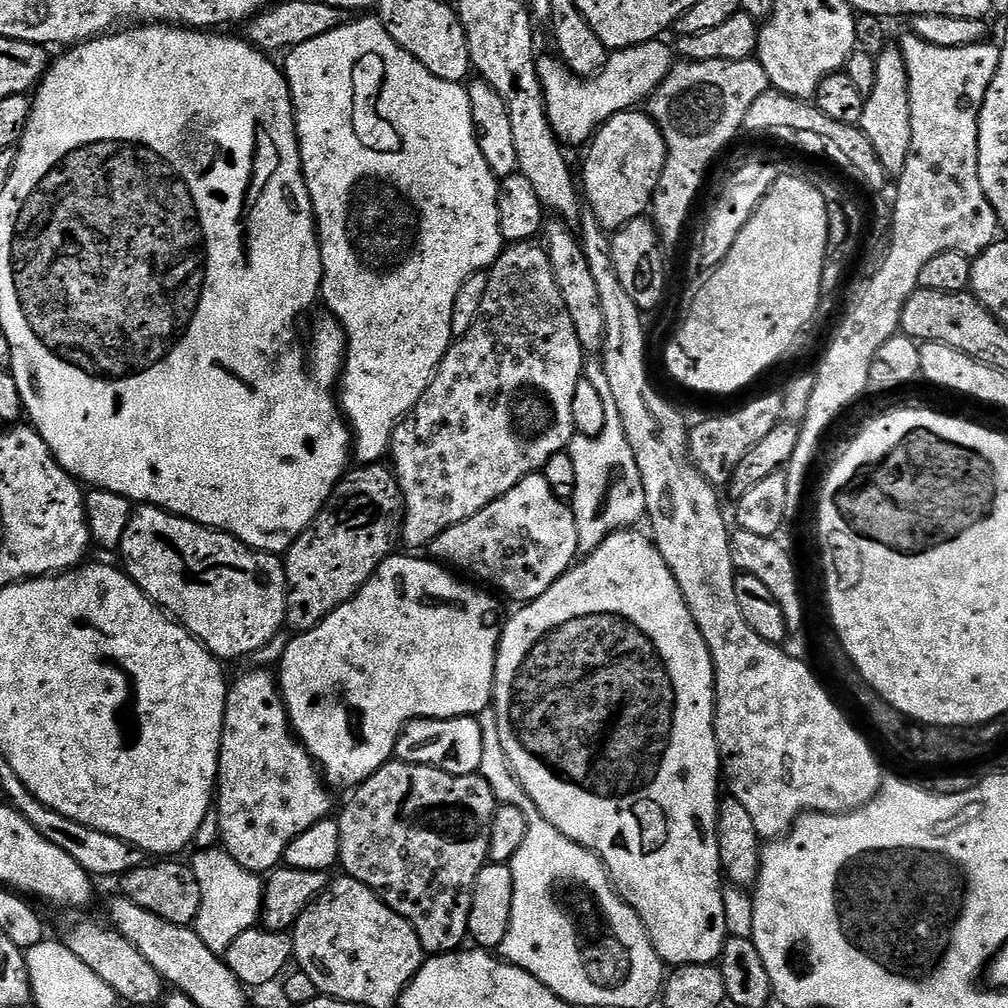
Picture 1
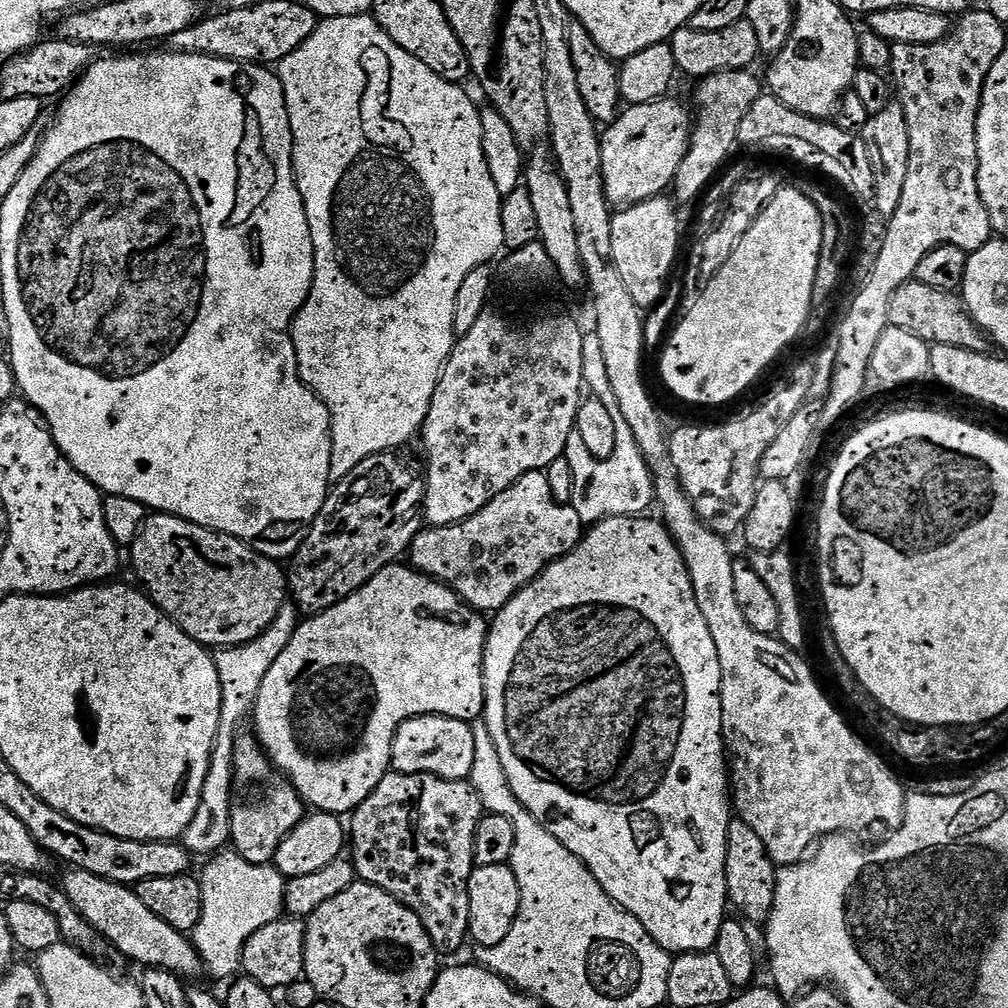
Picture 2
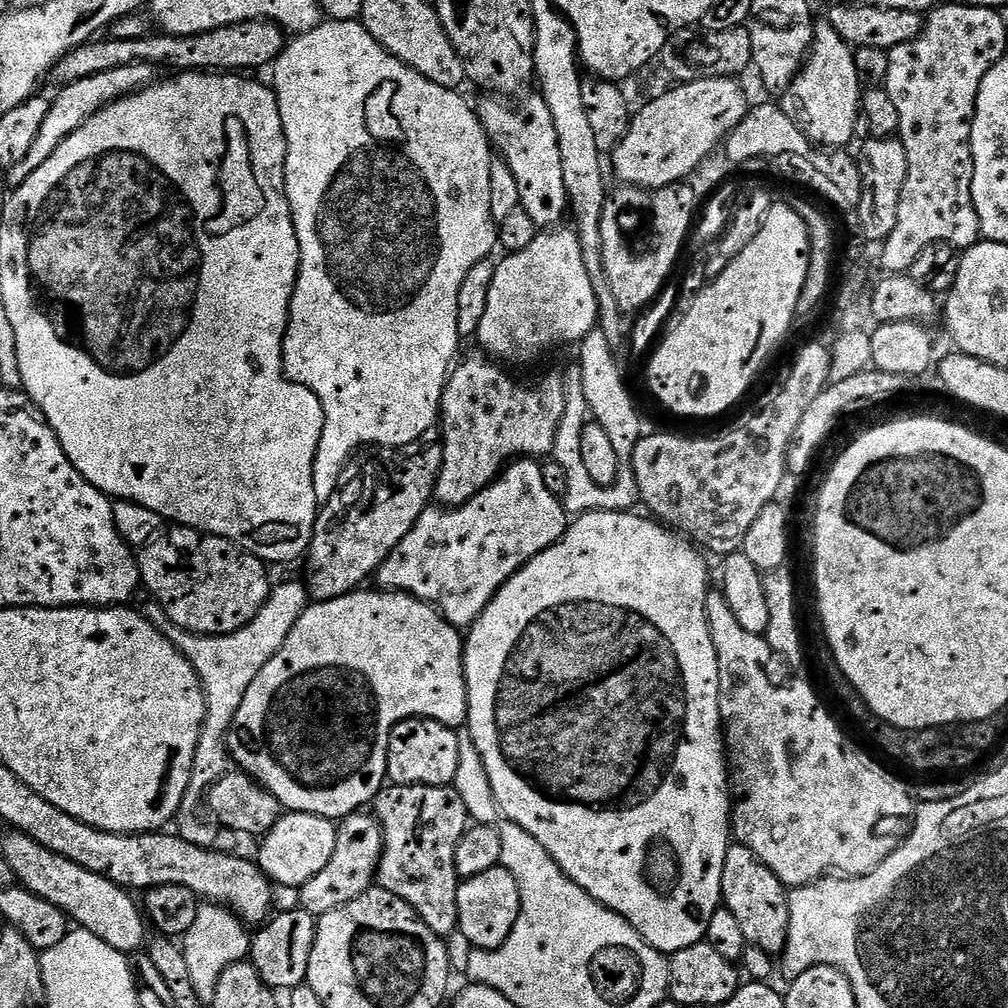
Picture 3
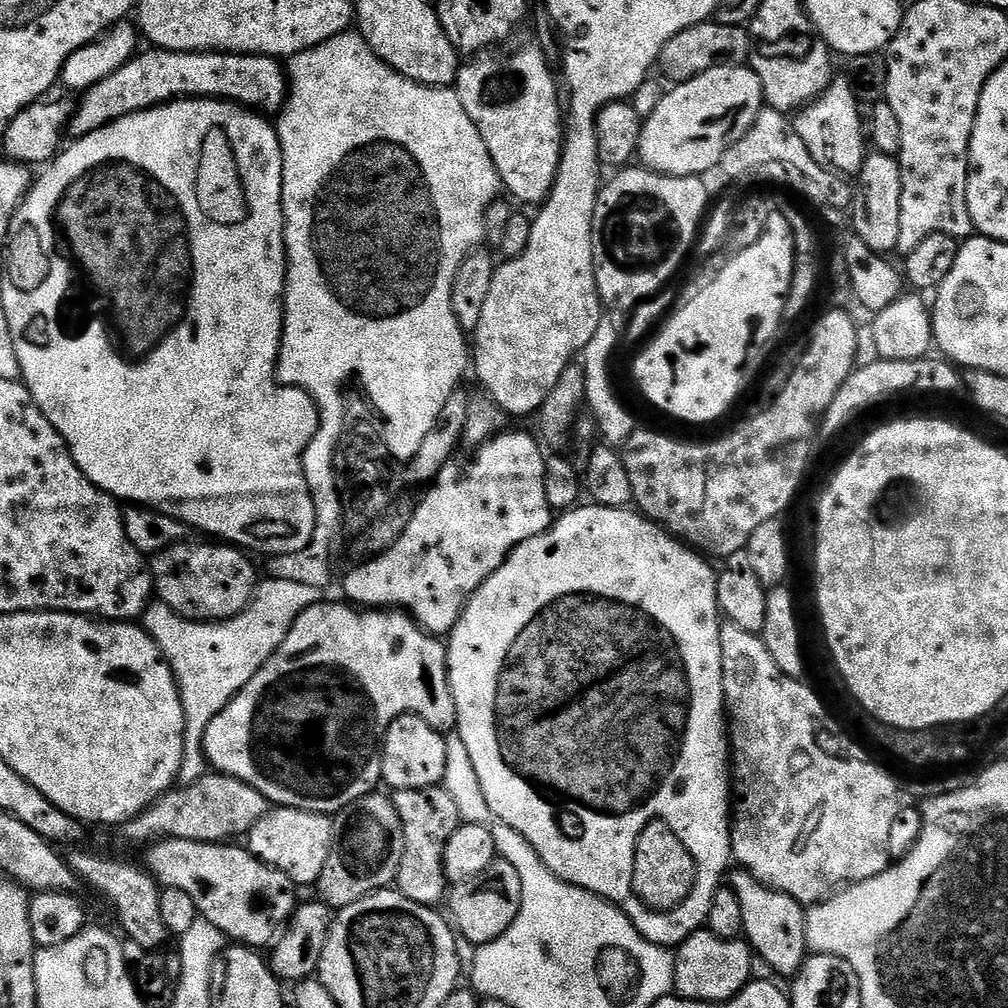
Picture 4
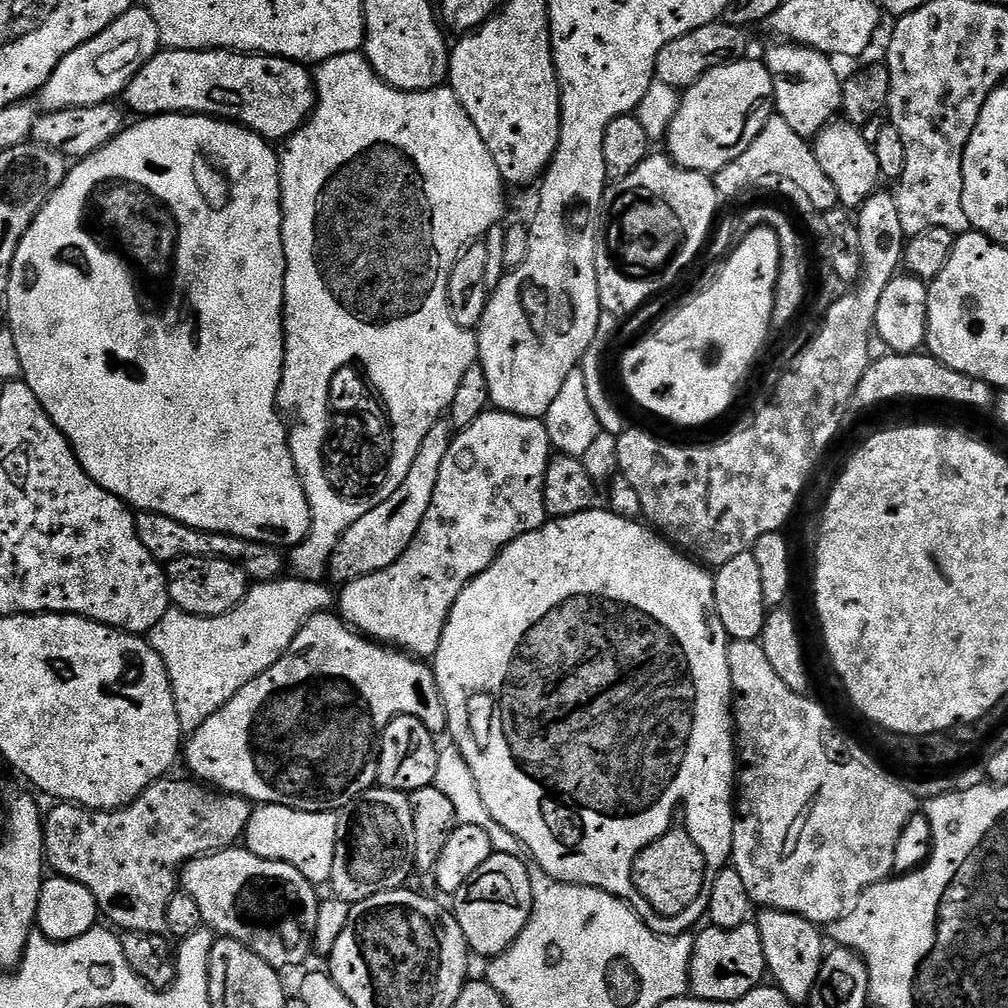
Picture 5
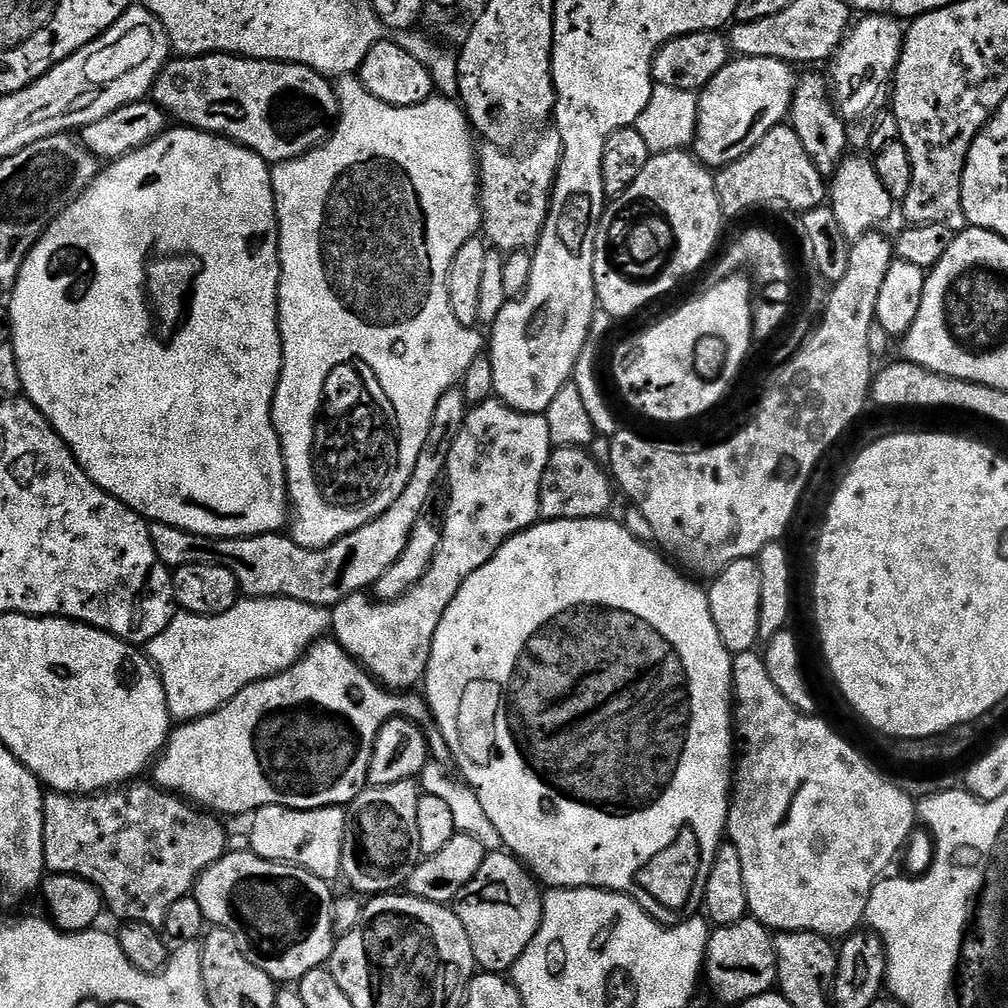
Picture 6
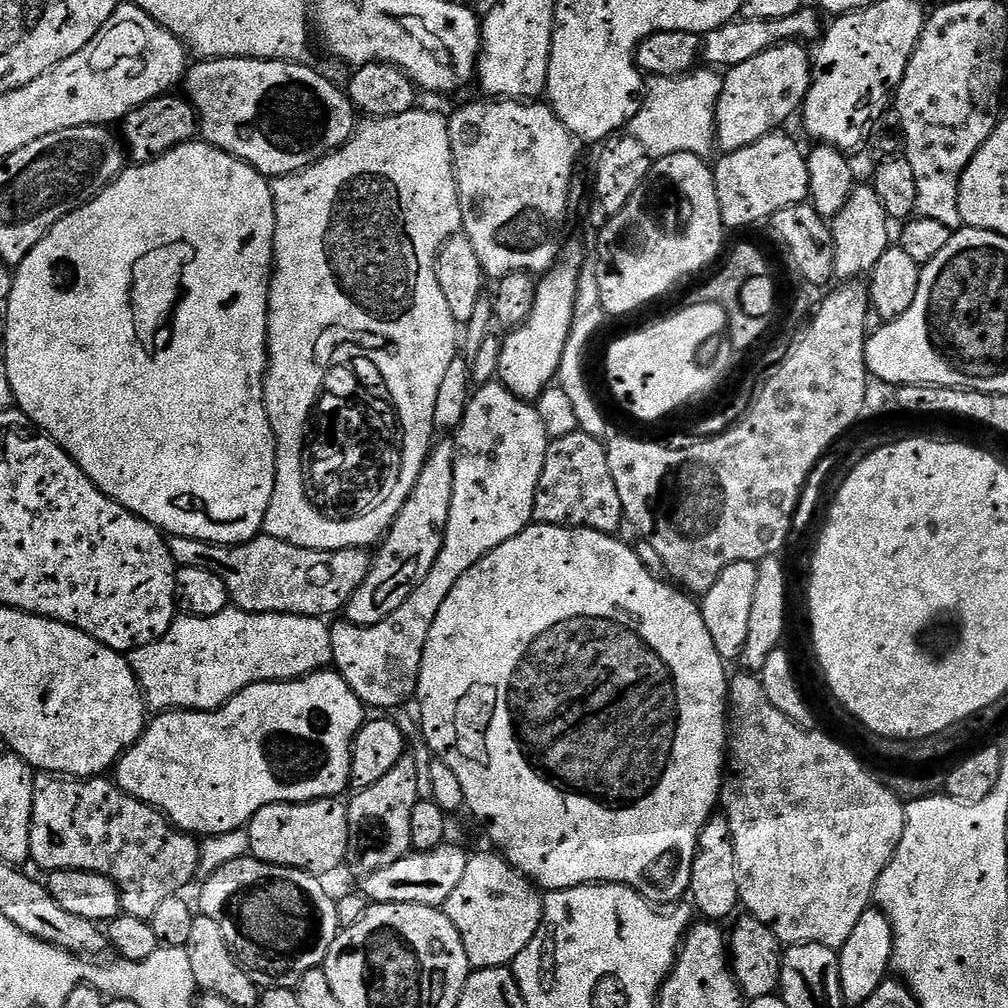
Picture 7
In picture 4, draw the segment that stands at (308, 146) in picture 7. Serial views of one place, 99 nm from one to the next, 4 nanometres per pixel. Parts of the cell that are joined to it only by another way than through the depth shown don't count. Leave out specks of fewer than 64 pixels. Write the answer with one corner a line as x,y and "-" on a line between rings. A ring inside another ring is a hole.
147,50
128,60
102,82
90,86
79,97
70,121
73,137
88,136
118,118
126,118
147,108
157,108
169,100
181,98
211,98
230,100
245,108
264,114
276,114
288,99
286,68
279,59
255,54
231,52
165,52

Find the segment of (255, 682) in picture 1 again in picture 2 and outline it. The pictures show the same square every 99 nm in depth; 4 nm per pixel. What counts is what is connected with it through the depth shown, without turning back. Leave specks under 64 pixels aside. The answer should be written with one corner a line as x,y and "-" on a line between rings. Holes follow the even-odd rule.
252,734
244,735
237,735
236,749
232,755
232,765
236,771
235,783
253,784
264,796
256,796
245,804
233,803
230,818
231,847
239,856
246,858
246,862
272,864
286,834
290,834
294,826
304,821
306,805
296,787
272,767
272,761
261,748
259,739

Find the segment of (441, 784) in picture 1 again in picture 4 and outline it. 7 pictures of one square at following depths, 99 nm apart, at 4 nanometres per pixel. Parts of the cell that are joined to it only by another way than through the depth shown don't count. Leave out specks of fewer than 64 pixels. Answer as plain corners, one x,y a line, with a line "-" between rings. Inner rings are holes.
442,786
402,790
396,792
391,801
398,810
398,818
402,818
402,830
406,838
406,850
402,856
402,866
396,875
395,887
406,898
410,898
410,902
440,906
443,900
445,903
450,892
444,873
444,855
450,834
454,834
454,830
458,830
462,823
458,806
454,806
454,798
450,798
450,794

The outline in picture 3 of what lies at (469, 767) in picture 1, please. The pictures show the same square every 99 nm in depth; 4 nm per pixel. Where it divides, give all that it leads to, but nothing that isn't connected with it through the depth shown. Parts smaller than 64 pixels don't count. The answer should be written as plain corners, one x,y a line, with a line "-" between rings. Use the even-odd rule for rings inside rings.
413,718
403,720
394,726
390,734
388,747
388,780
394,784
425,784
426,786
448,786
458,774
458,758
460,757
461,737
457,729
447,728
436,720

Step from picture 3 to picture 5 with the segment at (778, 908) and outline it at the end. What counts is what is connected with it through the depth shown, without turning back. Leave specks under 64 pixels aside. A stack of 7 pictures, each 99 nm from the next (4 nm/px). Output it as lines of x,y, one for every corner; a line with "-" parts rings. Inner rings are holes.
766,908
759,914
761,916
757,915
754,923
758,934
762,934
762,954
766,954
767,975
771,983
786,994
793,1005
807,1005
826,955
824,940
820,937
821,929
806,918
779,912
777,908

